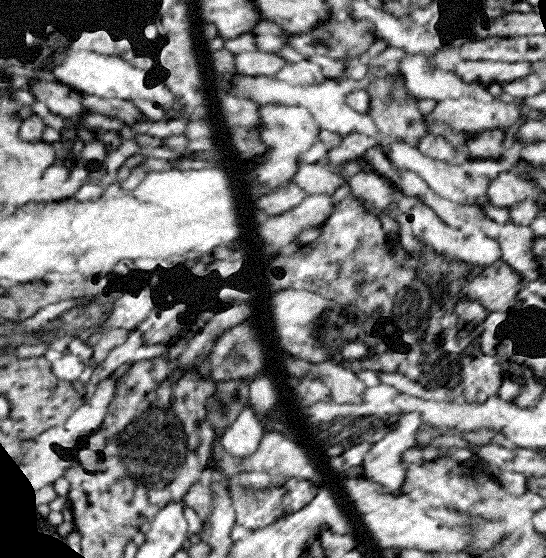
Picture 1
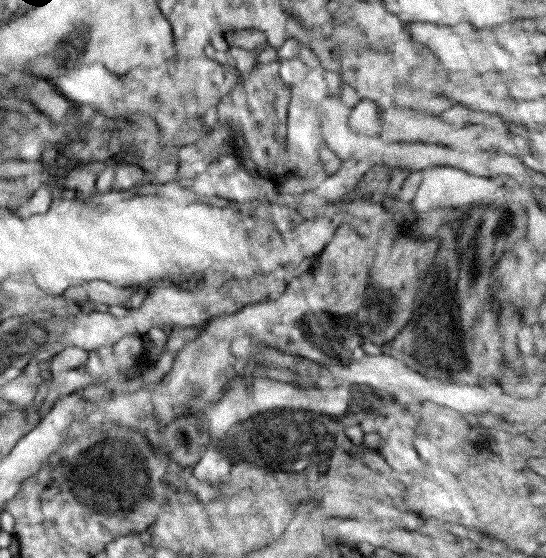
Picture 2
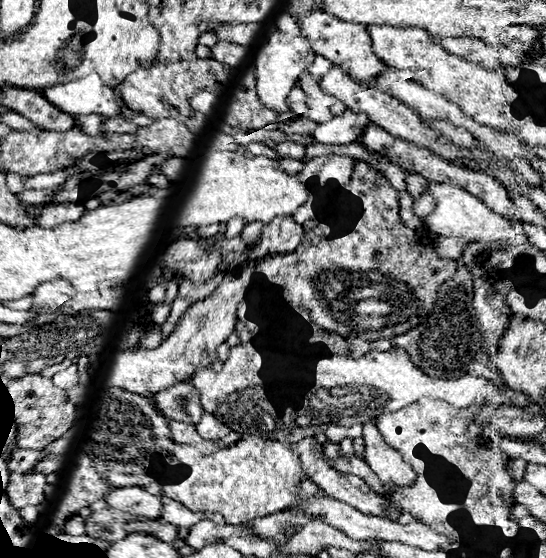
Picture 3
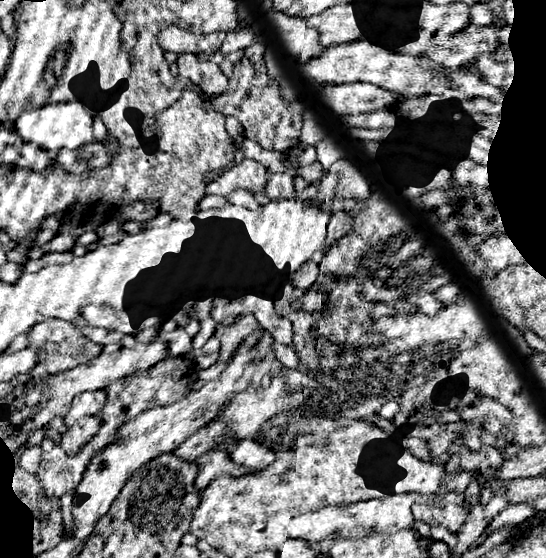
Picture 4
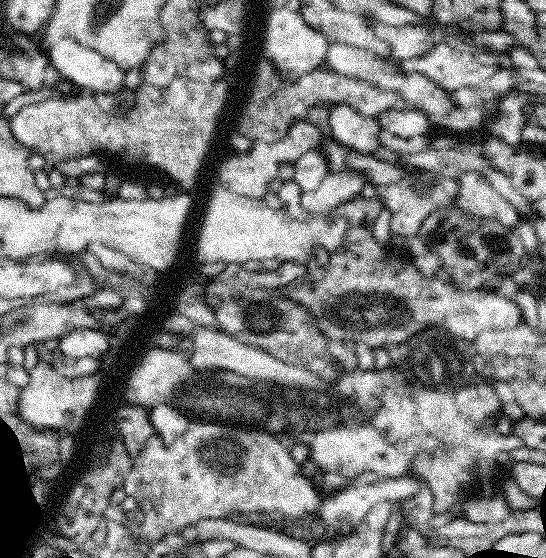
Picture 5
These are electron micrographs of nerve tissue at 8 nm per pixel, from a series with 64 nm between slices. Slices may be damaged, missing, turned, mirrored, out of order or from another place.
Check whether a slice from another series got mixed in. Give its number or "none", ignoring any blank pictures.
none

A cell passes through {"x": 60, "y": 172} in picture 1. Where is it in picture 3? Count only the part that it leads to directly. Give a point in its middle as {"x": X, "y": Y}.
{"x": 54, "y": 215}

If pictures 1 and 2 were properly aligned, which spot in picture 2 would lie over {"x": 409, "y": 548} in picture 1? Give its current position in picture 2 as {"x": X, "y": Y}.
{"x": 432, "y": 518}

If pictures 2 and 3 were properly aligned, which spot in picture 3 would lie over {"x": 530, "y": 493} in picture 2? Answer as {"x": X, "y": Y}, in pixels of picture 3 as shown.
{"x": 518, "y": 505}

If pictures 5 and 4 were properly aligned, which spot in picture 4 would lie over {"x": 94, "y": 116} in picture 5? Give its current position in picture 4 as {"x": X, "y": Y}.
{"x": 56, "y": 179}

